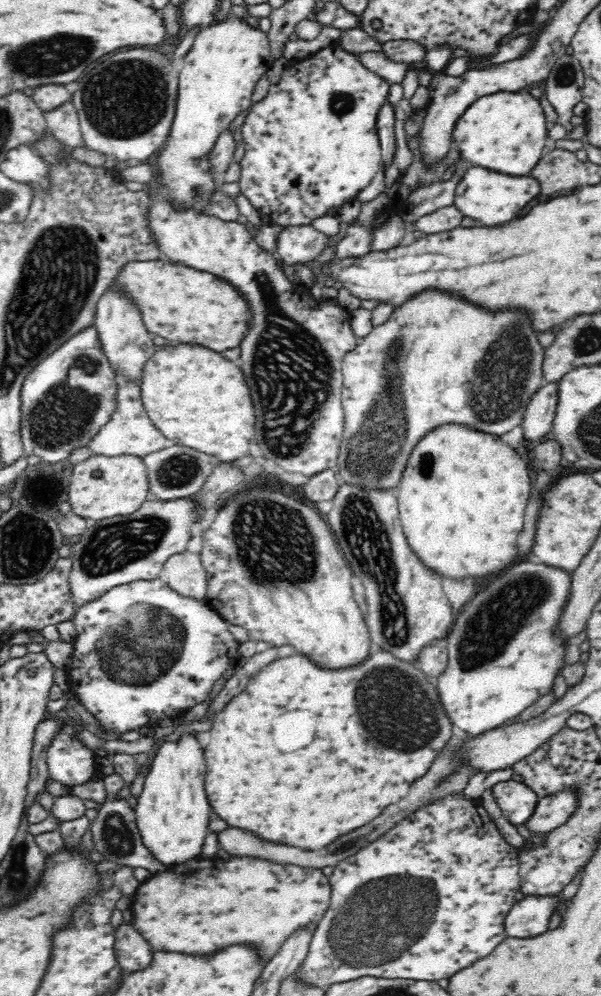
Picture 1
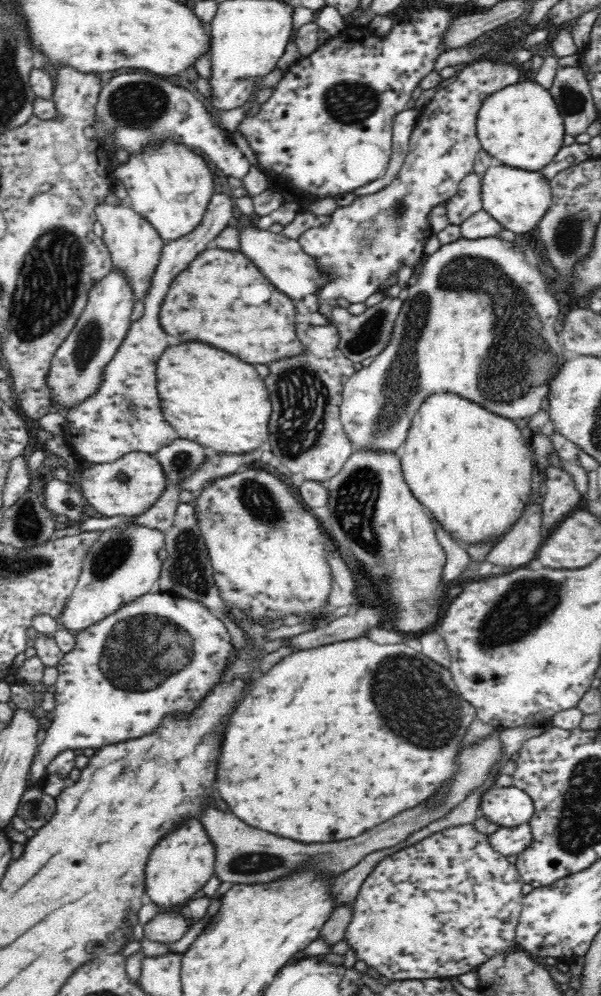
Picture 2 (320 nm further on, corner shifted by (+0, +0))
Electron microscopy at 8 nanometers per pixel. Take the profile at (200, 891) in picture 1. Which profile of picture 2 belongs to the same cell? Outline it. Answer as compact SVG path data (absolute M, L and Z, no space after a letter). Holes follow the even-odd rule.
M158 913L143 928L146 939L154 942L173 943L180 940L190 927L190 921L181 913Z

